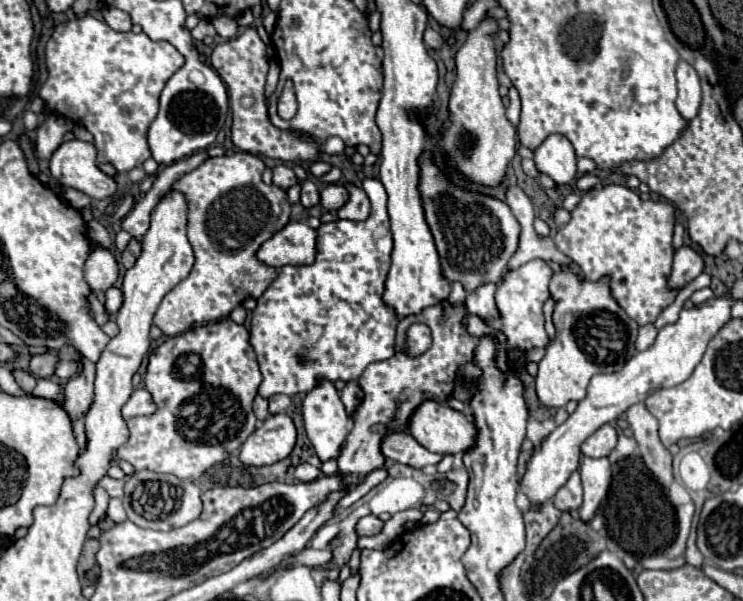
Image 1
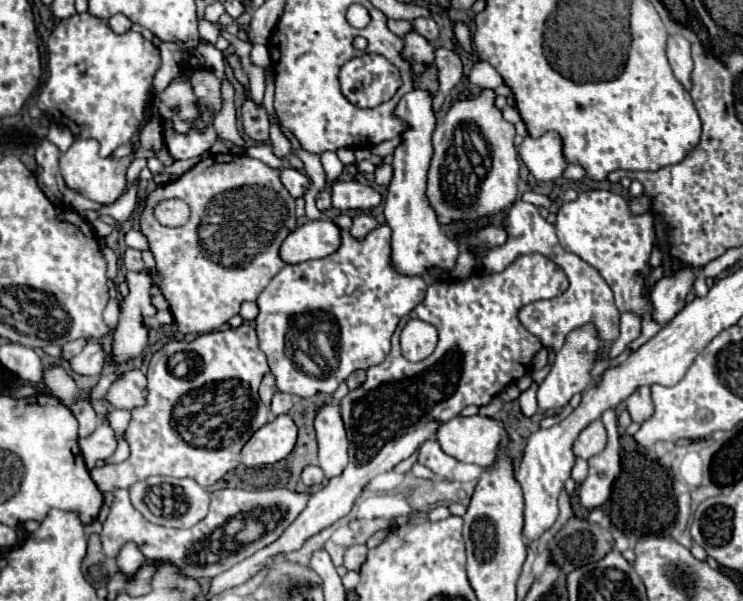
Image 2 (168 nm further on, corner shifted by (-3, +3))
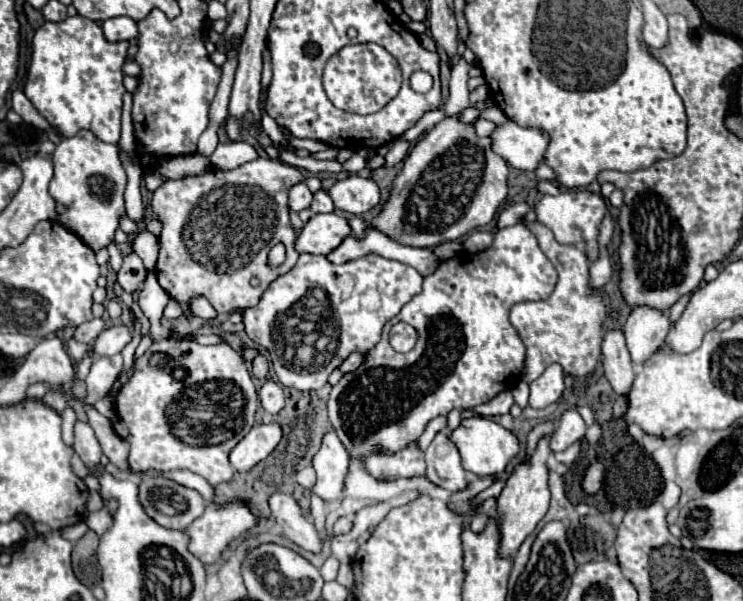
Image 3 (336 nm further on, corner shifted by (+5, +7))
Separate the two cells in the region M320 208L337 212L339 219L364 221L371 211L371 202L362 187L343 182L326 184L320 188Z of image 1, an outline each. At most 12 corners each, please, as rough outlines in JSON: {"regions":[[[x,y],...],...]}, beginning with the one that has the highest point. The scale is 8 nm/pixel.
{"regions":[[[343,182],[320,188],[320,208],[337,212],[350,194]],[[347,185],[350,199],[339,219],[364,221],[371,202],[362,187]]]}

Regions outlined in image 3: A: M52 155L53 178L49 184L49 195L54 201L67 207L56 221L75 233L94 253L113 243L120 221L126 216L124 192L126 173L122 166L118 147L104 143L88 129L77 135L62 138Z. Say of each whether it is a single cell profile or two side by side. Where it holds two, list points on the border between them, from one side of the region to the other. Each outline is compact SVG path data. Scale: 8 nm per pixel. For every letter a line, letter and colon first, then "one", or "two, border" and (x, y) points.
A: one

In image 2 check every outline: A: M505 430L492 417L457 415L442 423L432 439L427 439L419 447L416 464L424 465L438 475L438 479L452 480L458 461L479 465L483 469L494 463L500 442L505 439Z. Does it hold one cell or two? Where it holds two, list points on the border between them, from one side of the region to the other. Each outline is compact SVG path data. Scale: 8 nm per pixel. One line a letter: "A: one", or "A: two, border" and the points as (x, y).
A: two, border (433, 436), (443, 451), (458, 460)

